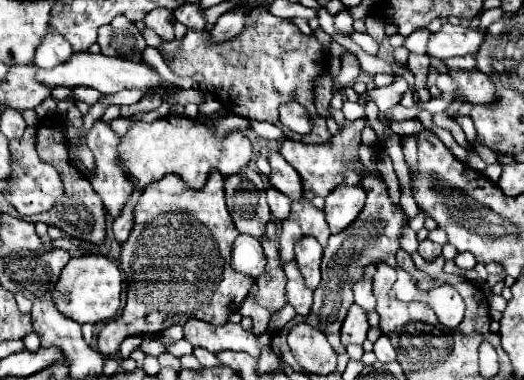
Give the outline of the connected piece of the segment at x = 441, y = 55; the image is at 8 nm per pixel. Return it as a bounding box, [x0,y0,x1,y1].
[427,22,485,60]

